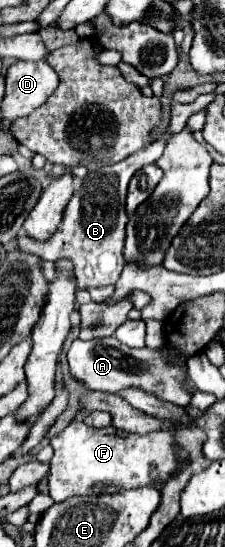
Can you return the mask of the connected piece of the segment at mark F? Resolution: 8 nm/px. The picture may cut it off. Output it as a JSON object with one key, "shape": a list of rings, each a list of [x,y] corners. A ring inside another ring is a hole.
{"shape":[[[74,418],[58,436],[50,440],[54,453],[50,460],[50,497],[54,502],[62,502],[70,496],[96,496],[96,494],[114,494],[120,490],[130,490],[130,488],[140,488],[146,484],[152,484],[156,480],[164,482],[174,470],[176,470],[176,454],[174,454],[174,444],[180,444],[188,460],[196,468],[204,468],[204,456],[202,456],[202,442],[204,442],[204,432],[196,428],[176,428],[176,436],[172,432],[152,432],[146,436],[136,436],[130,432],[122,432],[114,426],[110,428],[92,428],[82,422],[82,418]]]}

